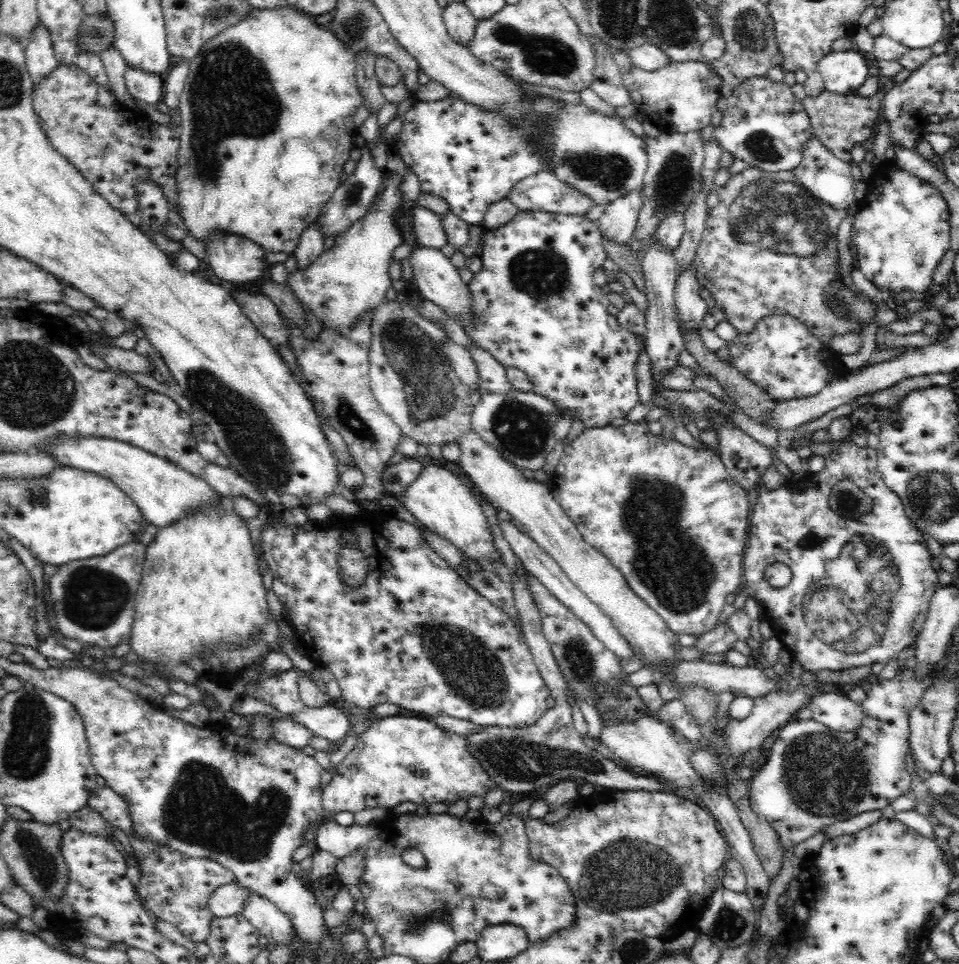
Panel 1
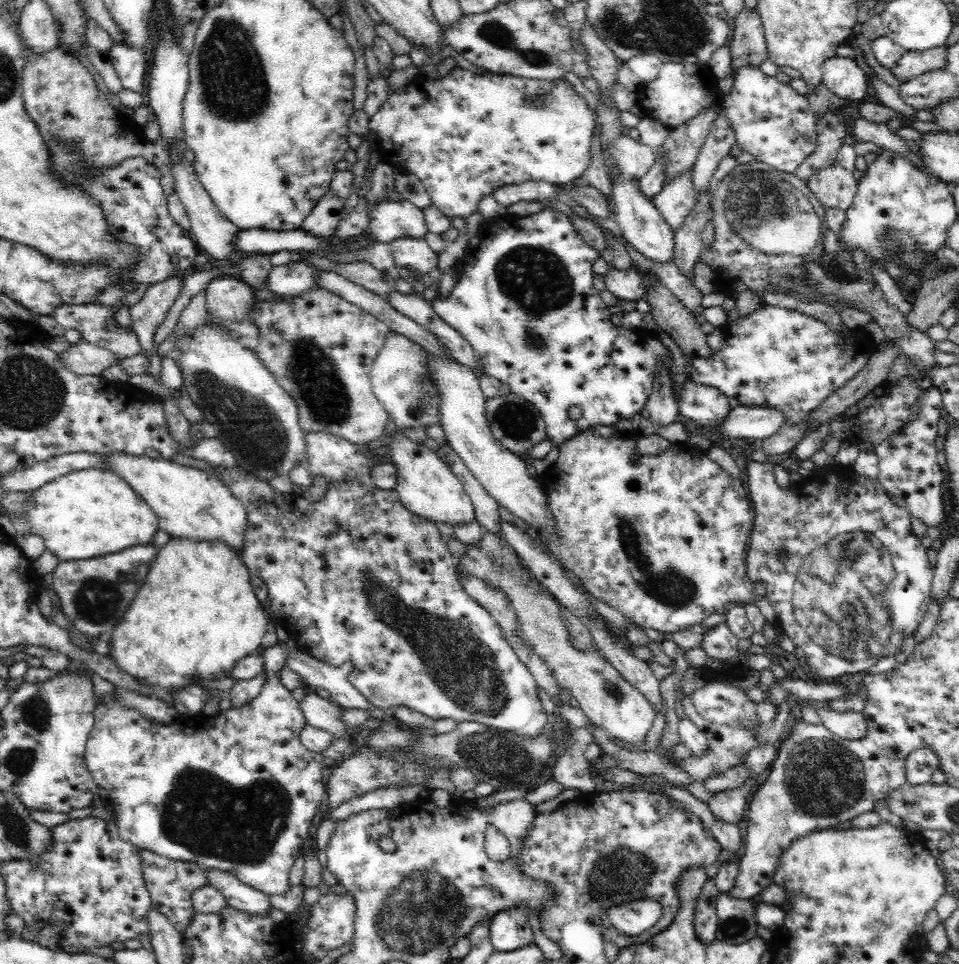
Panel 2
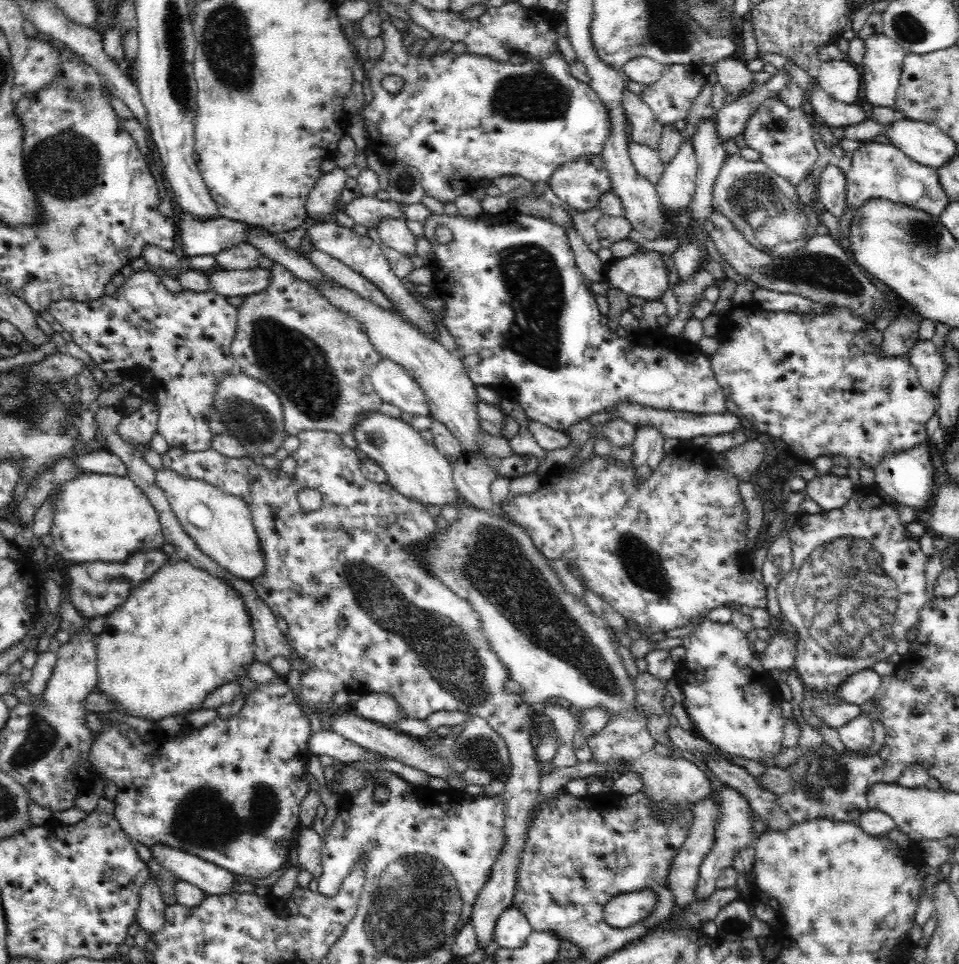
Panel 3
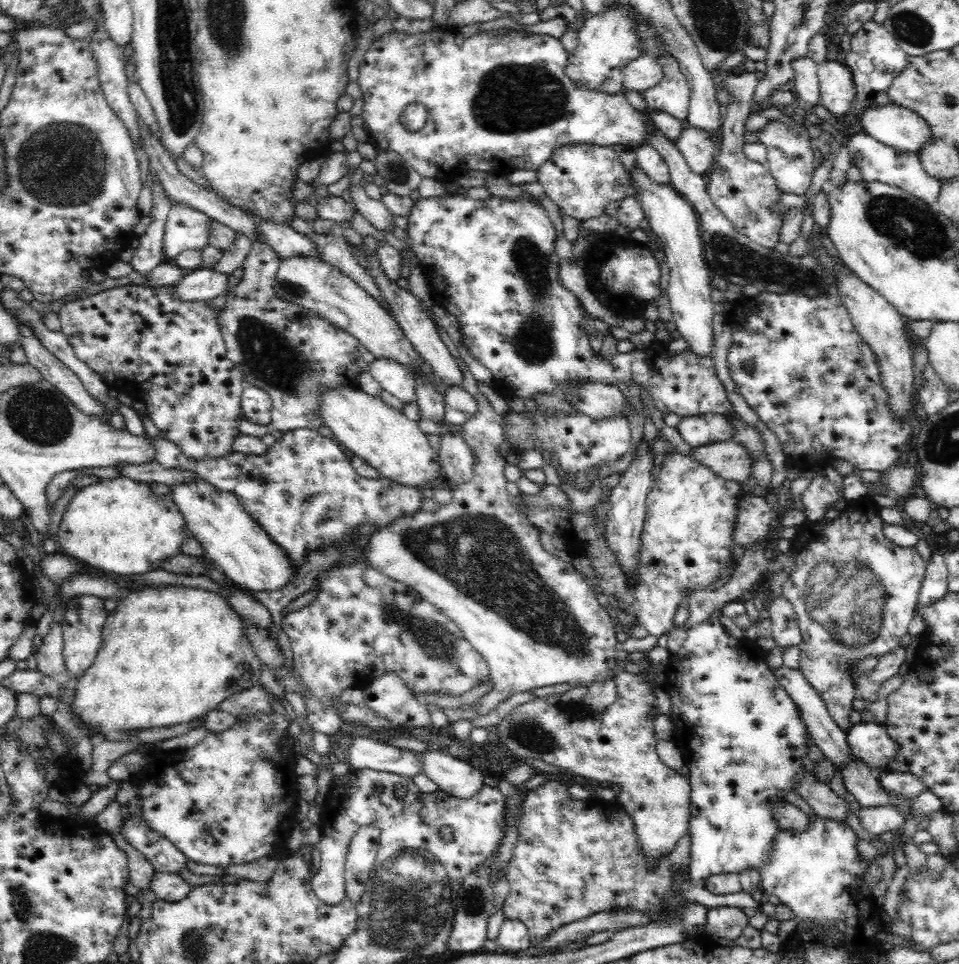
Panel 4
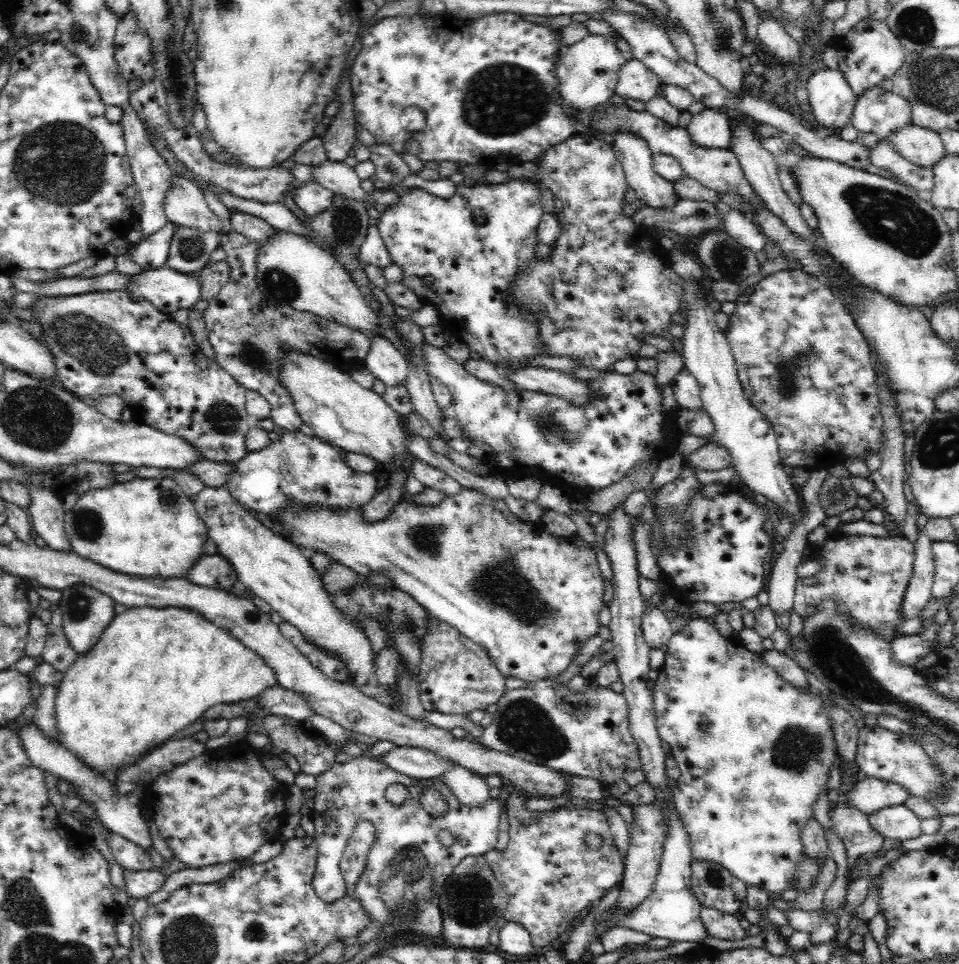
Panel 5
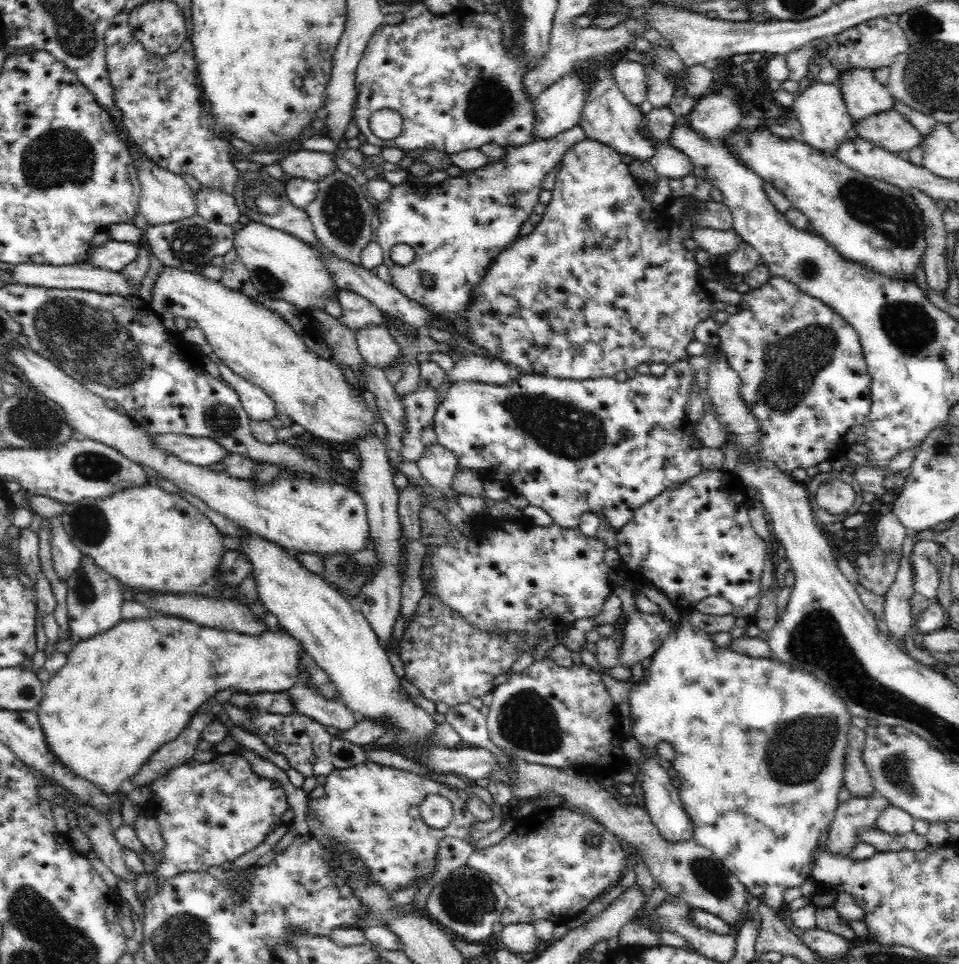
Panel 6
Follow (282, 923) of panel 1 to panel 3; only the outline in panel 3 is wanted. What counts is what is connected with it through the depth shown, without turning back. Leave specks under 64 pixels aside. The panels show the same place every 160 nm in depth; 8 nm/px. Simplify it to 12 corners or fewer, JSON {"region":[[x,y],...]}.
{"region":[[165,844],[148,846],[152,859],[205,894],[236,882],[229,870]]}

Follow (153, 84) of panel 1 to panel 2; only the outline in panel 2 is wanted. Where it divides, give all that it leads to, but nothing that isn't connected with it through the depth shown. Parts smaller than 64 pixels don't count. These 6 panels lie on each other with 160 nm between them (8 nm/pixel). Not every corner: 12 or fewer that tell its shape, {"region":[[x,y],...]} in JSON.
{"region":[[115,43],[106,54],[123,88],[142,92],[145,52]]}

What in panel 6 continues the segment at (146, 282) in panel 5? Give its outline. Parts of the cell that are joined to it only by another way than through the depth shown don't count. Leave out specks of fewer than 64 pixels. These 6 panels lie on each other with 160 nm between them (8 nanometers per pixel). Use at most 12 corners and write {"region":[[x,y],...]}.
{"region":[[86,261],[2,266],[12,282],[58,290],[137,296],[121,272]]}

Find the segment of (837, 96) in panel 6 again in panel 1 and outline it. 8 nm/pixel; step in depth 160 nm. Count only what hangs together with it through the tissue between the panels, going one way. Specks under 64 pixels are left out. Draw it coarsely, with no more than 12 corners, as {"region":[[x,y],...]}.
{"region":[[858,50],[832,51],[817,70],[825,90],[856,95],[869,77]]}

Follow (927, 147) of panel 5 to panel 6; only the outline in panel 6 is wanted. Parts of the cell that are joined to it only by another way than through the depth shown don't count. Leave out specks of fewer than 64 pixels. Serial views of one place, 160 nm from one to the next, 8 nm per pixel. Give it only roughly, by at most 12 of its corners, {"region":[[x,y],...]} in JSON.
{"region":[[893,109],[854,122],[858,138],[894,153],[923,142]]}

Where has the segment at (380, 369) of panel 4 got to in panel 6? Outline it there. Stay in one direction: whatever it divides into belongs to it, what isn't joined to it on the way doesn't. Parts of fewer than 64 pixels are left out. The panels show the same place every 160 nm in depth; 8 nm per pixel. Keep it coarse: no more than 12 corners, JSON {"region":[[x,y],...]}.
{"region":[[384,325],[354,333],[365,362],[383,370],[400,349]]}

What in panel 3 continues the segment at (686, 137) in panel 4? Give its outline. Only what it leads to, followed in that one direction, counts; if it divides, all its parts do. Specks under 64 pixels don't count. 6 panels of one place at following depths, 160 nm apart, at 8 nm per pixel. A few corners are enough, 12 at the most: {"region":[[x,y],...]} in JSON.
{"region":[[687,139],[657,184],[662,207],[678,212],[691,202],[698,161]]}

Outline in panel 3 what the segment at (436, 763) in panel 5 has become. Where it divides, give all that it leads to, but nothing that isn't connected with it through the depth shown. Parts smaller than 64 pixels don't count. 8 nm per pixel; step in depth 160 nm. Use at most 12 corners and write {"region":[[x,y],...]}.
{"region":[[327,727],[309,737],[311,755],[345,764],[366,762],[370,751]]}

